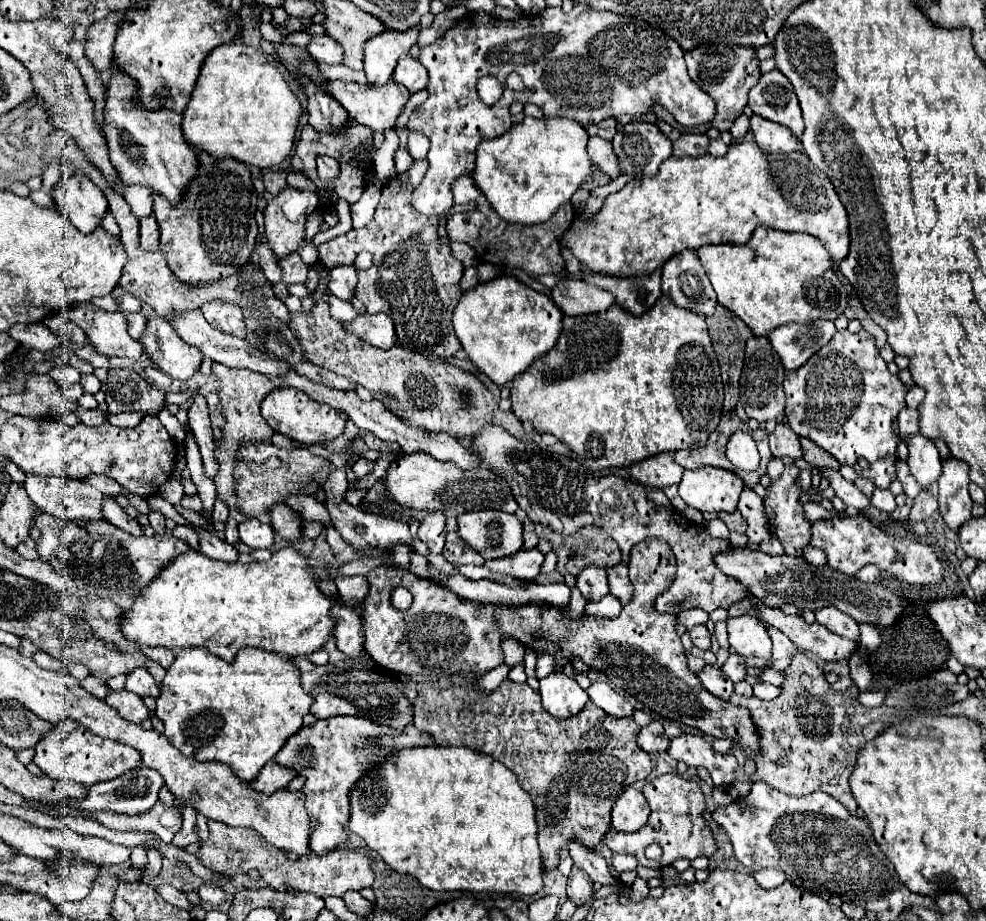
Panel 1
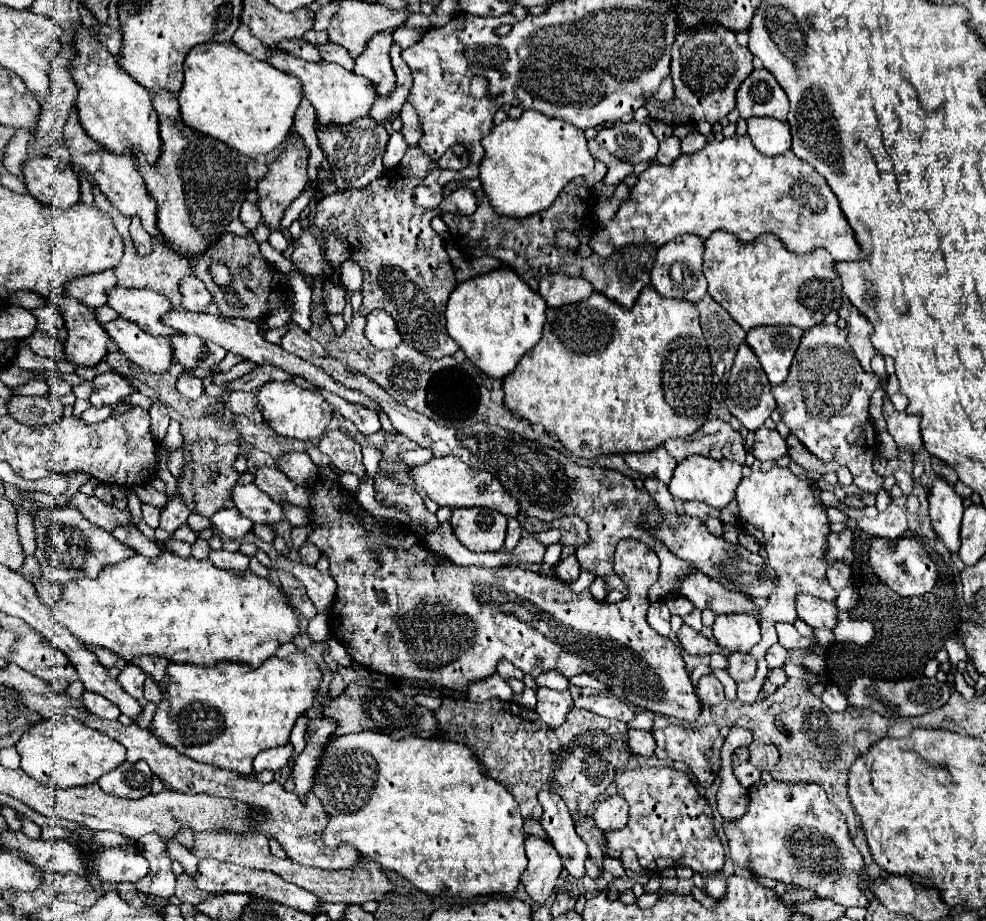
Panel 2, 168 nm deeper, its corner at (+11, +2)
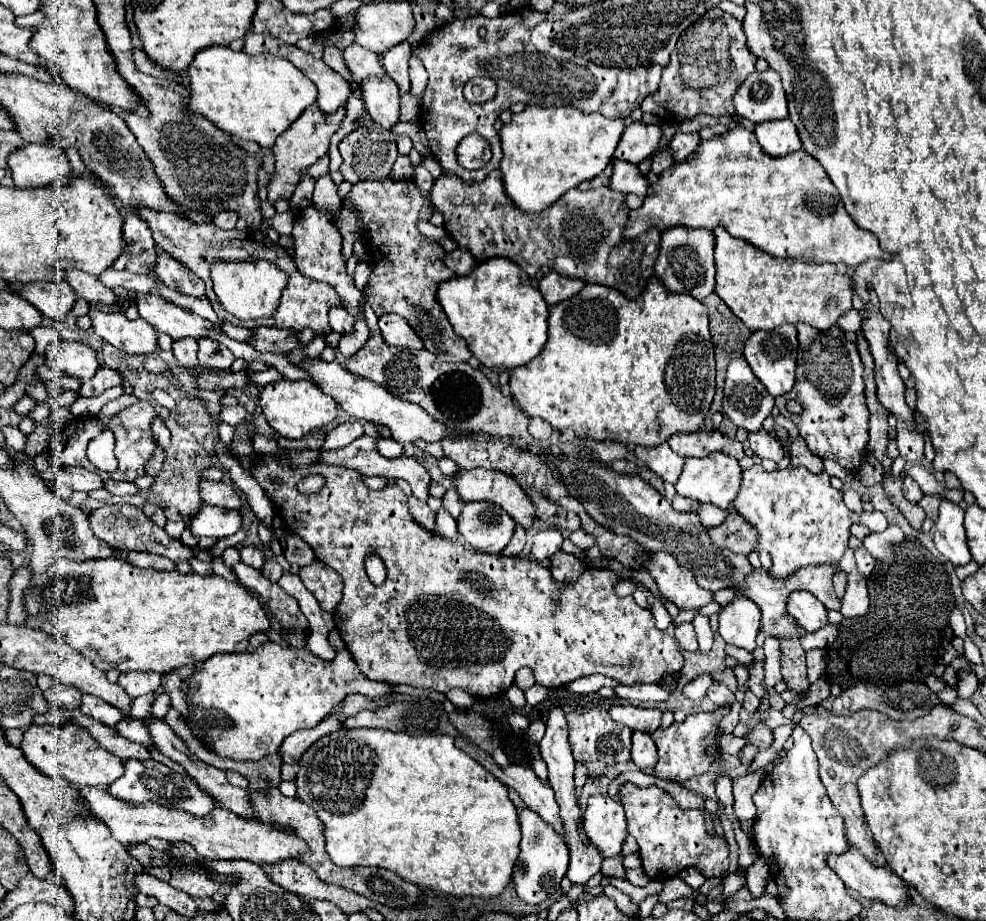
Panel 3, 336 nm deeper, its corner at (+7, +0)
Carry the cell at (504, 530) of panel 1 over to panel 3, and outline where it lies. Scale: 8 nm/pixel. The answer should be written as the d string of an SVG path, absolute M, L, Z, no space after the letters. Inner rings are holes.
M467 502L457 518L461 536L471 548L487 554L503 552L513 536L515 520L499 506L489 502Z

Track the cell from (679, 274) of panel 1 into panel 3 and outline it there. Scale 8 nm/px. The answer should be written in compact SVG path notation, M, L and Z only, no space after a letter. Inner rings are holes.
M675 226L661 234L661 250L655 262L655 276L663 282L669 292L689 294L697 300L705 300L715 286L715 268L713 268L713 246L715 236L709 230L687 230Z

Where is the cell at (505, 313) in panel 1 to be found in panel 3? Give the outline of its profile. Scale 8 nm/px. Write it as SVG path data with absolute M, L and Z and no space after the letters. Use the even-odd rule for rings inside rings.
M507 258L479 262L471 274L443 282L437 300L455 334L465 338L473 356L497 374L527 364L547 342L549 306L529 276Z

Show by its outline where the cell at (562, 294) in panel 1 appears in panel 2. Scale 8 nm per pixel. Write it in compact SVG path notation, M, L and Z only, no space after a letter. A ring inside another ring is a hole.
M561 272L545 274L539 282L539 294L551 308L585 300L591 292L593 286L585 278L573 278Z

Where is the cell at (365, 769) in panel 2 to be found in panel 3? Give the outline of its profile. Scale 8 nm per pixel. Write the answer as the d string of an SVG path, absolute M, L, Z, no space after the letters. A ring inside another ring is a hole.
M359 728L359 730L337 730L333 734L327 734L319 738L301 758L299 758L301 770L297 774L297 796L303 798L305 804L309 804L317 818L323 822L323 836L327 840L327 854L337 866L379 866L387 868L395 874L399 874L403 880L413 882L417 886L427 886L431 890L455 896L455 898L497 898L511 882L513 866L519 858L519 840L521 840L521 828L519 828L519 816L513 806L513 802L507 796L507 788L489 774L477 760L467 756L463 750L455 746L455 740L451 736L435 734L435 736L409 736L409 734L395 734L389 730L379 728Z

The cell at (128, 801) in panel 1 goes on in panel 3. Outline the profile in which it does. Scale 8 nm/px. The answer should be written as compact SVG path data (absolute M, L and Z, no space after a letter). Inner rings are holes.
M127 760L125 762L125 774L117 782L109 784L109 792L117 798L133 800L133 802L155 800L163 806L169 806L169 808L175 808L175 810L185 810L185 812L191 812L195 816L207 816L215 808L213 798L209 798L189 776L181 776L181 774L163 776L159 770L143 766L141 760Z

